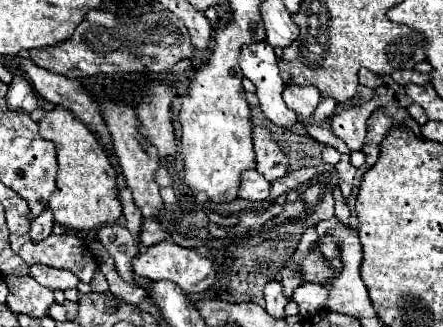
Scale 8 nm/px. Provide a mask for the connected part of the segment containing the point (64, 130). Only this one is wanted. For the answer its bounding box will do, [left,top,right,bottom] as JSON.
[39,107,123,233]

